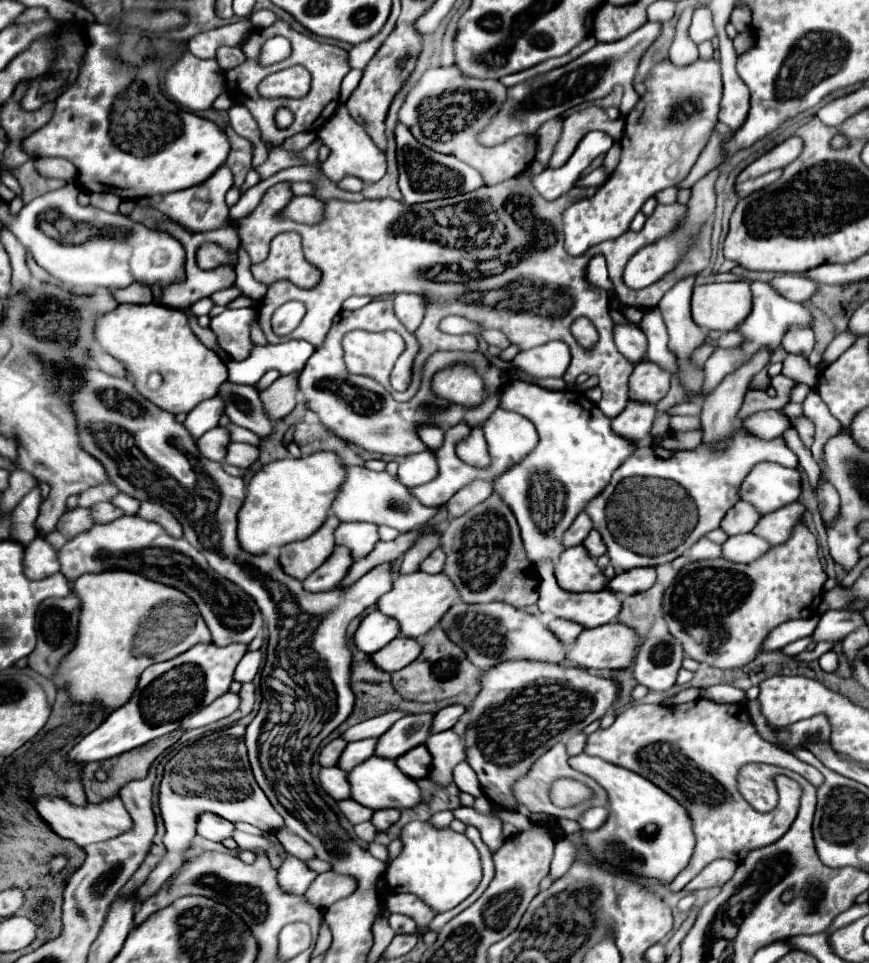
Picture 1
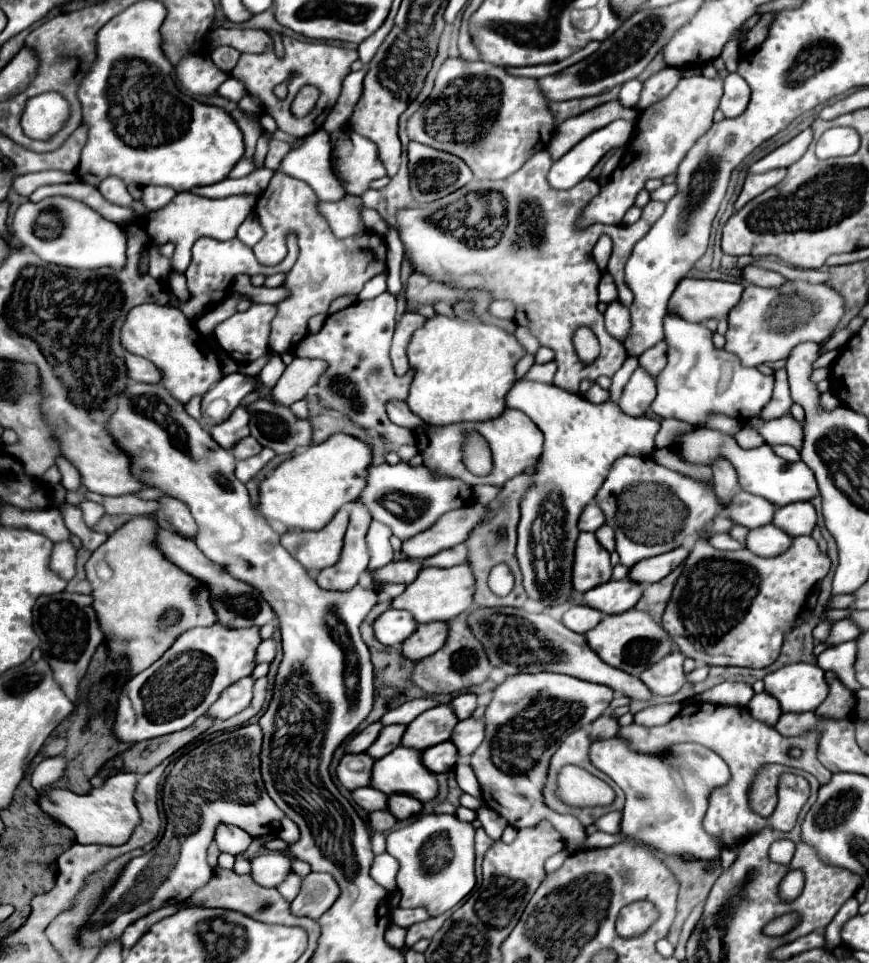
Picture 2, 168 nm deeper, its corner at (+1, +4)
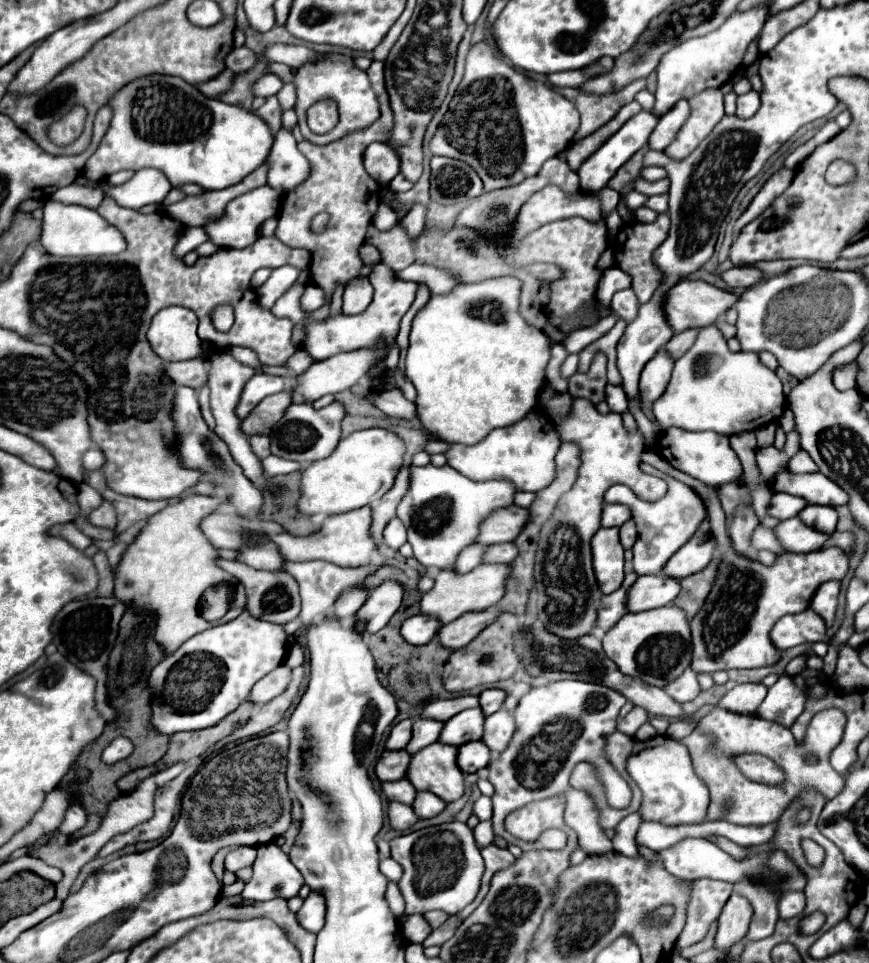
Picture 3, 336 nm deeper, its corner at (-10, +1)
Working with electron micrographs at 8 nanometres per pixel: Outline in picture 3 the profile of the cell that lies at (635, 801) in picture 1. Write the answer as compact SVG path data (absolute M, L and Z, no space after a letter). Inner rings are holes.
M656 736L636 744L646 744L646 748L640 750L638 754L632 754L628 758L626 768L644 794L640 816L644 820L662 822L668 826L704 822L710 804L710 794L706 784L696 776L692 768L692 758L688 754L688 748L666 736Z

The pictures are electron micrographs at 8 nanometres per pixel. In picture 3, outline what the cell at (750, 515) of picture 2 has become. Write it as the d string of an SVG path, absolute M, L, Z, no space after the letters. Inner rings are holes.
M776 492L772 496L772 504L770 504L768 512L774 518L788 520L788 518L798 516L806 506L808 506L808 502L800 496L792 496L792 494L786 494L786 492Z

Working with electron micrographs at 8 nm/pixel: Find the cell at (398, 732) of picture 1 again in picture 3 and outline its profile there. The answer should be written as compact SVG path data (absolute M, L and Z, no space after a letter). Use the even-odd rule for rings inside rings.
M470 708L454 718L450 718L444 726L444 732L440 734L440 742L462 746L472 740L480 740L484 734L484 712L480 708Z

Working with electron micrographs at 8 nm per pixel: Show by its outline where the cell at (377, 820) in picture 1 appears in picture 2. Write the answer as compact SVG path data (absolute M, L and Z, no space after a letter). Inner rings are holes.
M389 795L389 801L387 801L389 813L397 819L407 819L411 815L417 815L421 807L423 805L417 803L415 797L407 797L407 795Z

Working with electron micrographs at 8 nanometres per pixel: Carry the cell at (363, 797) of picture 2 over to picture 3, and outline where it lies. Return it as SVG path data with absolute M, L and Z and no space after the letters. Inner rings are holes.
M406 778L396 780L396 782L384 782L384 792L386 792L388 800L396 800L396 802L404 802L404 804L412 804L416 798L416 788Z

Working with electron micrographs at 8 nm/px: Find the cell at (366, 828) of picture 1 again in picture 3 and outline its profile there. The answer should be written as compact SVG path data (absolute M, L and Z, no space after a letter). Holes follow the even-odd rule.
M390 802L388 820L394 830L408 830L410 826L414 826L418 822L418 816L412 810L412 806L406 806L400 802Z

